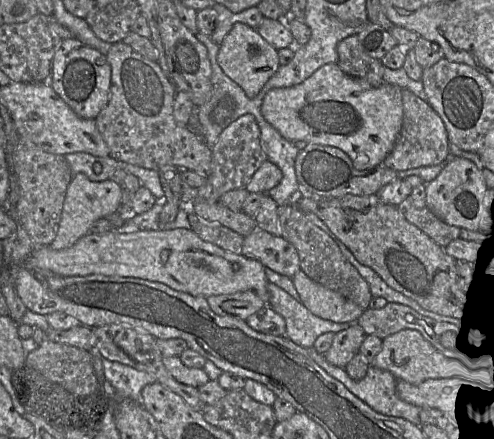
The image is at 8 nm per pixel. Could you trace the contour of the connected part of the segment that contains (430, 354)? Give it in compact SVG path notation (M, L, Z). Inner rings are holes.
M404 329L383 339L383 348L372 366L389 371L397 380L420 384L428 379L454 380L453 362L441 354L417 330Z

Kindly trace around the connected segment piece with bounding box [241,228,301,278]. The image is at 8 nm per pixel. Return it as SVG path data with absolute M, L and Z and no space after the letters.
M258 228L244 238L241 255L290 278L301 270L298 253L292 244Z

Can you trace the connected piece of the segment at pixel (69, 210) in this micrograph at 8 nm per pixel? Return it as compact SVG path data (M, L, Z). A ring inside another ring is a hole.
M83 173L73 175L66 191L57 234L49 247L62 250L74 245L88 233L94 222L119 211L121 196L120 185L111 180L92 182Z

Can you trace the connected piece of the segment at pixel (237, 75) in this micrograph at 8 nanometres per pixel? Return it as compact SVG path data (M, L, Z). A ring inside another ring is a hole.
M242 23L234 24L219 44L216 60L222 71L240 86L249 98L254 98L259 93L280 66L277 49L267 43L256 29Z

